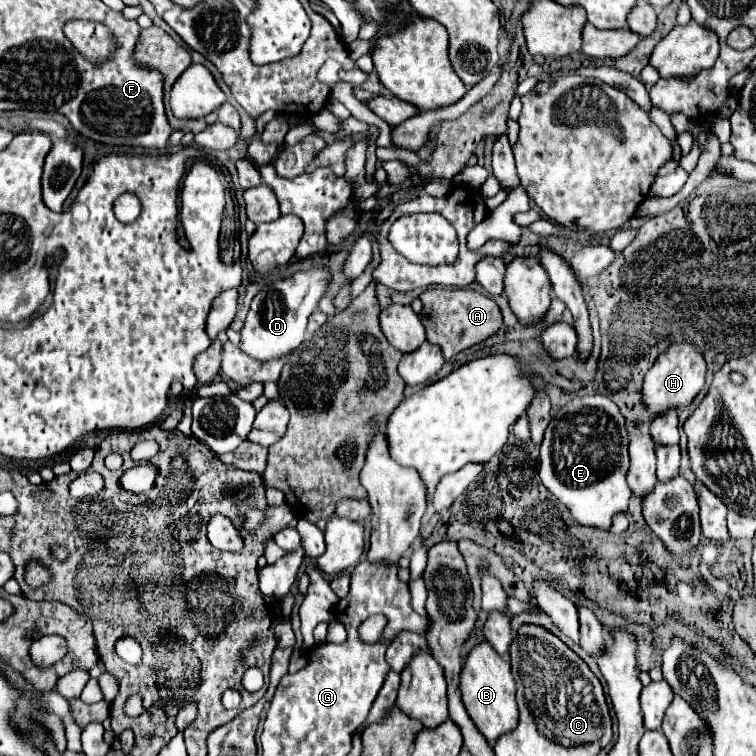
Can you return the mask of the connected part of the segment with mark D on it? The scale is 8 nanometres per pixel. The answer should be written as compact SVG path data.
M313 266L307 272L297 272L287 280L277 280L263 286L263 290L253 298L251 310L241 328L241 352L259 362L277 360L293 352L305 340L307 318L317 308L327 284L329 272L321 266Z

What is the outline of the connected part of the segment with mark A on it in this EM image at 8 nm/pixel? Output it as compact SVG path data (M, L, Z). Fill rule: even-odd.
M429 288L419 298L423 302L421 320L427 330L427 342L437 344L443 350L445 360L451 360L459 352L491 338L503 324L499 306L489 296L483 296L471 288Z

